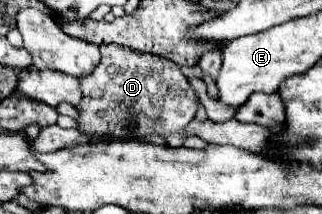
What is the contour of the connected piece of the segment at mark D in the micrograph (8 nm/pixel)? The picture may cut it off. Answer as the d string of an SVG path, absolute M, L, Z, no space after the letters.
M100 46L102 58L92 74L80 78L82 100L78 110L78 132L90 140L130 140L150 134L182 134L194 120L198 98L180 66L172 60L122 48Z

